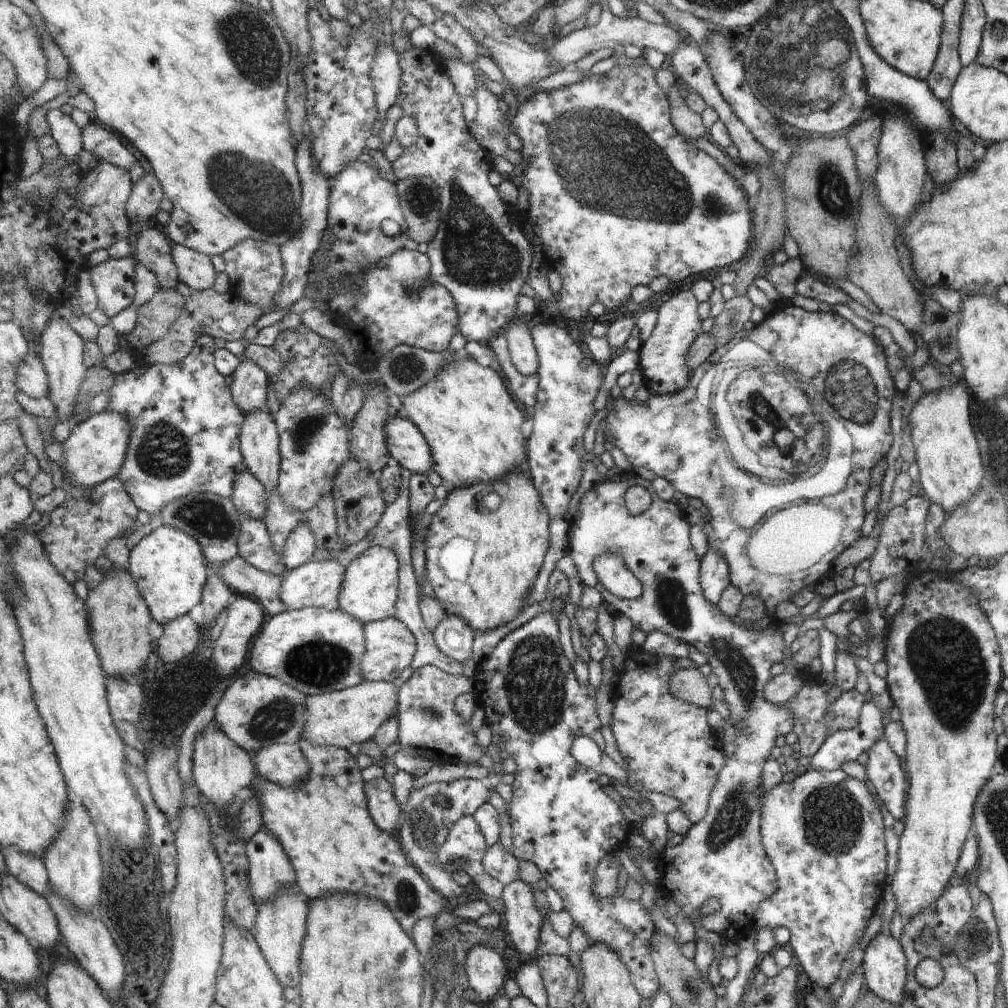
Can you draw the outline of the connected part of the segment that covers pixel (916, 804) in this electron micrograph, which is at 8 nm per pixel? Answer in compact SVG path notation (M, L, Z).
M924 569L910 572L908 578L903 580L903 602L899 611L892 617L886 618L887 632L883 650L884 660L887 665L886 676L884 677L891 698L892 706L899 710L901 726L905 735L905 758L902 762L903 770L907 771L909 778L909 787L906 789L906 799L904 806L903 831L898 841L898 849L896 852L897 862L892 880L890 880L891 892L895 898L895 906L899 916L911 918L917 916L923 908L931 906L945 887L953 881L953 870L957 857L961 852L963 842L969 836L971 831L971 814L973 814L973 802L979 794L979 790L992 774L993 763L996 761L996 734L993 731L993 700L1000 690L999 683L1003 674L1000 668L1000 652L995 640L993 628L987 620L987 616L983 614L983 610L979 608L979 600L977 596L965 588L961 582L953 580L952 572L937 572L937 570Z

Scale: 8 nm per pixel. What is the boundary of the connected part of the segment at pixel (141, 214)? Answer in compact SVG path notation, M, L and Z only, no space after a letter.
M147 172L135 184L131 198L127 202L126 213L130 225L139 224L146 227L147 220L157 216L162 209L163 199L166 197L159 177L152 172Z

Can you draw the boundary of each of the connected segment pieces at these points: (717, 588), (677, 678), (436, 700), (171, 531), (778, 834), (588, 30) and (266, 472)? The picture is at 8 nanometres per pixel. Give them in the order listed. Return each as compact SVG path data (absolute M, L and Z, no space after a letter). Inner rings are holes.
M707 548L705 554L700 559L699 566L700 587L704 591L705 600L715 606L719 600L719 595L725 587L730 584L728 579L727 563L719 552Z
M695 667L678 670L671 676L669 684L673 696L679 700L703 708L711 704L711 690L701 672Z
M425 665L414 669L410 678L403 684L400 684L399 689L399 742L402 744L402 750L407 752L407 754L411 754L411 756L418 757L429 756L425 752L431 753L431 756L438 755L440 758L437 758L437 764L449 763L451 758L453 763L465 764L465 766L477 764L483 756L487 755L487 750L483 750L483 746L479 744L477 734L473 732L471 724L465 722L455 712L455 700L458 696L465 693L476 693L476 686L477 682L473 677L465 678L462 675L452 675L435 665Z
M165 524L143 537L130 551L127 571L144 596L153 620L162 627L202 604L204 588L212 573L201 544L191 534Z
M836 768L806 771L789 783L779 782L768 790L760 785L756 789L759 832L763 850L775 870L777 892L757 904L753 924L755 928L787 928L793 961L799 963L815 988L827 989L837 980L841 963L860 942L885 886L883 822L868 785Z
M603 6L603 16L601 20L596 22L596 25L591 27L585 27L584 29L576 30L566 37L559 39L557 43L550 48L549 54L551 54L551 64L553 64L553 72L559 72L561 70L571 69L581 60L585 58L591 52L597 52L603 48L612 49L615 46L633 44L642 48L654 48L657 51L665 54L673 55L674 52L681 46L685 46L683 41L683 34L677 32L675 28L670 28L668 24L651 24L651 22L645 22L643 18L637 16L631 18L618 18L611 12L609 6Z
M268 410L253 412L246 416L245 424L241 433L241 444L243 460L248 466L249 472L253 473L257 480L265 486L267 490L267 500L271 500L275 488L279 486L281 476L281 452L280 452L280 432L276 420Z

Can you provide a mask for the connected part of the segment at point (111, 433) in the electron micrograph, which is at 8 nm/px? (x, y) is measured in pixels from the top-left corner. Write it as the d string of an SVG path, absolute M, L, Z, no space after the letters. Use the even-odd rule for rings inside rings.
M105 409L101 413L80 421L63 442L65 452L64 476L71 480L73 486L92 489L106 480L119 476L128 455L131 442L131 424L119 412Z

